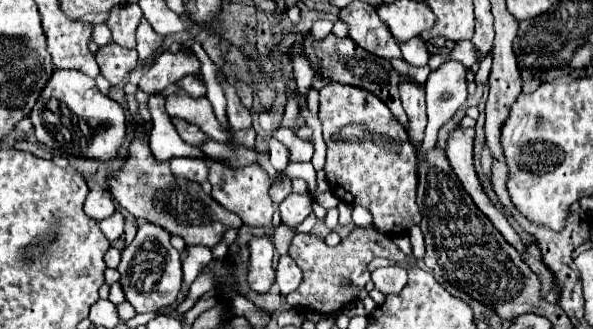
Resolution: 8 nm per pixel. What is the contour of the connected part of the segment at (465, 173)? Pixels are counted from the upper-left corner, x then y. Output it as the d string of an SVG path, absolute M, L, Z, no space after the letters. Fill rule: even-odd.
M463 127L453 129L447 139L447 159L453 167L453 171L457 173L459 181L463 183L465 191L473 197L475 205L489 217L489 221L495 225L495 229L501 231L501 235L507 239L507 243L511 243L519 253L525 253L527 247L525 247L523 239L509 225L507 215L491 203L491 199L487 197L487 193L481 187L481 181L479 181L475 165L473 165L473 141L475 141L475 129L463 129Z

